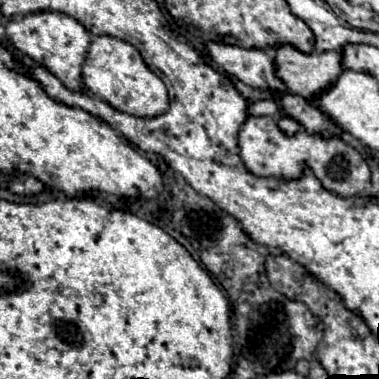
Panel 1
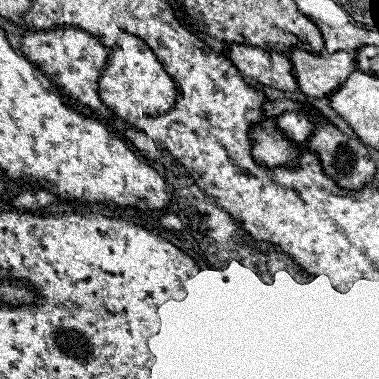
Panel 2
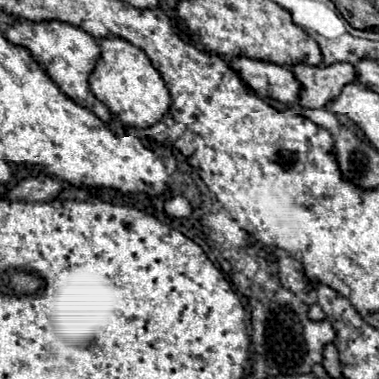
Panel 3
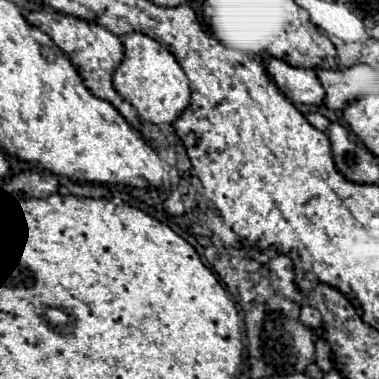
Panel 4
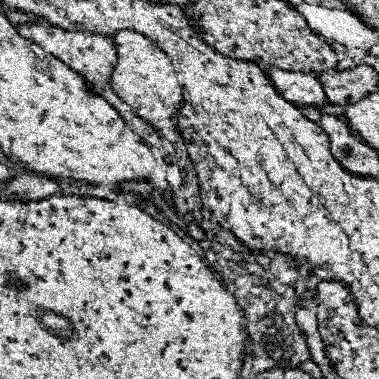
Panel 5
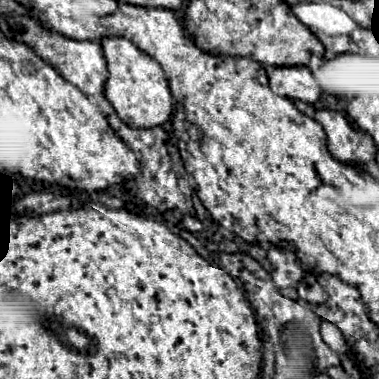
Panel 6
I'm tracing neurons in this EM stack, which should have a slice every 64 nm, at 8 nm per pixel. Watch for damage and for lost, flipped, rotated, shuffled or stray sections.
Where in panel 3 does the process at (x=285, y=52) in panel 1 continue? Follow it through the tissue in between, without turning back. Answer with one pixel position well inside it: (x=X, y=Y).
(x=319, y=86)

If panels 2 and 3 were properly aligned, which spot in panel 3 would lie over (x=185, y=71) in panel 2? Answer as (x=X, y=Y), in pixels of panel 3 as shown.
(x=178, y=81)

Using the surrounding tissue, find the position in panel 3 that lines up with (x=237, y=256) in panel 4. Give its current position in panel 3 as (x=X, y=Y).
(x=245, y=252)

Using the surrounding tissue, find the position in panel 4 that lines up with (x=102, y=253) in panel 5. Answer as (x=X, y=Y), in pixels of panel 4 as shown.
(x=103, y=247)

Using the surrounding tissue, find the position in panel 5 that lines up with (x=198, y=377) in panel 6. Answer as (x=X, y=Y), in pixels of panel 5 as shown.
(x=171, y=373)

